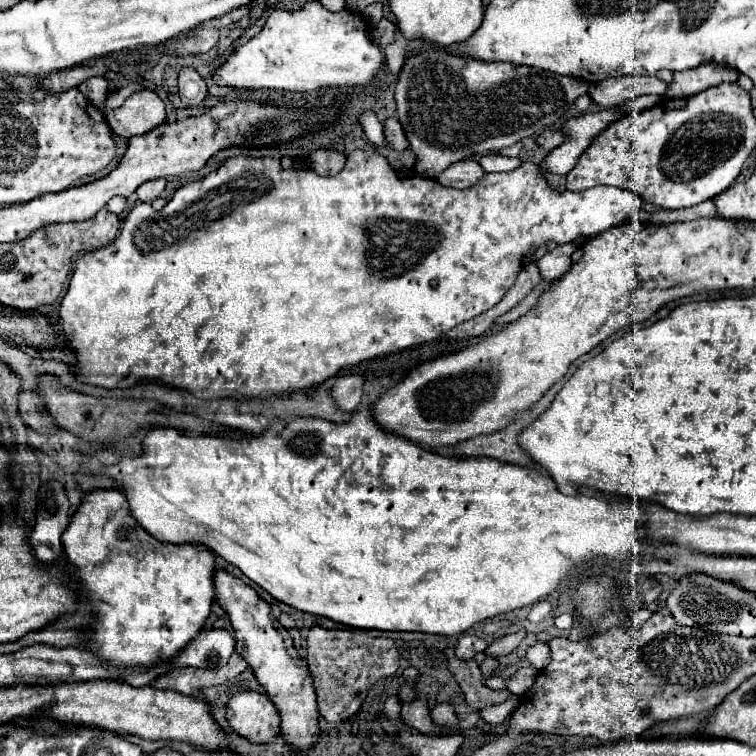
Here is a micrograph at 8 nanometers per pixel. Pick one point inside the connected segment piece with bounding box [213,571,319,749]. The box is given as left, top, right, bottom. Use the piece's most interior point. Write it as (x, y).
(268, 648)

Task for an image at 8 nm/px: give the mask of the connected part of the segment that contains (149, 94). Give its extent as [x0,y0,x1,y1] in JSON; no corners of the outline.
[103,89,165,139]

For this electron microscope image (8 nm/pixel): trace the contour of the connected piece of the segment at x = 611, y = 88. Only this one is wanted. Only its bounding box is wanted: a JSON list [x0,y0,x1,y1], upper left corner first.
[589,77,669,107]

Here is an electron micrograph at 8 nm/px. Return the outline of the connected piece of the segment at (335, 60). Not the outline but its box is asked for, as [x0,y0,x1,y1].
[215,1,385,93]

